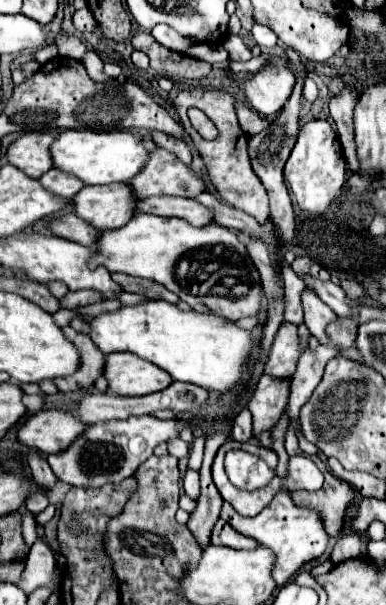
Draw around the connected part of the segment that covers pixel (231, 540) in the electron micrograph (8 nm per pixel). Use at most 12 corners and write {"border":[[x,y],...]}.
{"border":[[223,519],[217,521],[211,543],[231,549],[255,549],[249,539]]}

